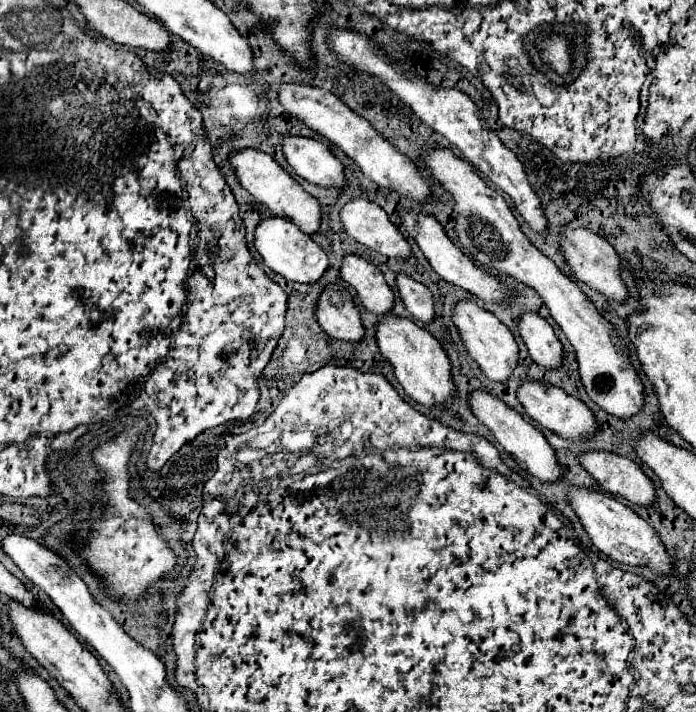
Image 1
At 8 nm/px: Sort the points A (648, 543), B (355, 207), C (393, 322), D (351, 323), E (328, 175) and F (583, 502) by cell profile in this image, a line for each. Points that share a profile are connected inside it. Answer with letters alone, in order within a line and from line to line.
A F
B
C
D
E

